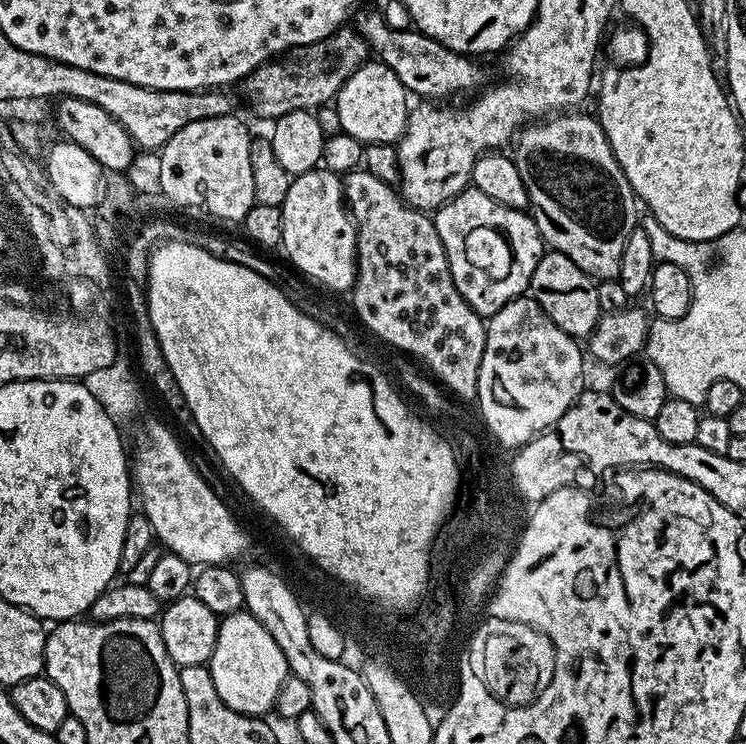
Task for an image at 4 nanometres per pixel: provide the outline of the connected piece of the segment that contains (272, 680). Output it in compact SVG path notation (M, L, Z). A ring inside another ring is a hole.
M246 610L223 617L219 625L210 661L218 698L222 698L230 710L238 710L244 716L267 717L267 712L271 713L275 709L282 682L290 675L286 654L278 650L278 642L270 638L266 626L262 626L262 622L258 622L258 618Z

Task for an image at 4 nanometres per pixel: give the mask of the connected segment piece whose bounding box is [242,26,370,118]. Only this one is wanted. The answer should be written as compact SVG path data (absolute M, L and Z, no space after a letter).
M341 26L335 32L318 42L301 44L299 48L290 48L287 52L271 59L266 64L259 64L249 76L244 77L242 87L248 104L260 116L275 118L290 114L294 110L320 110L323 104L331 105L340 88L353 76L362 65L369 63L370 47L367 41L352 26Z

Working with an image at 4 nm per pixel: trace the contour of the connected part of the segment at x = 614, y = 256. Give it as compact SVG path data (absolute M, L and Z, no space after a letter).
M568 110L525 127L515 137L514 159L518 174L522 174L522 182L526 182L530 215L545 245L566 254L574 266L578 266L593 280L612 282L620 275L623 247L638 224L638 197L614 158L599 119L580 111L584 110Z

